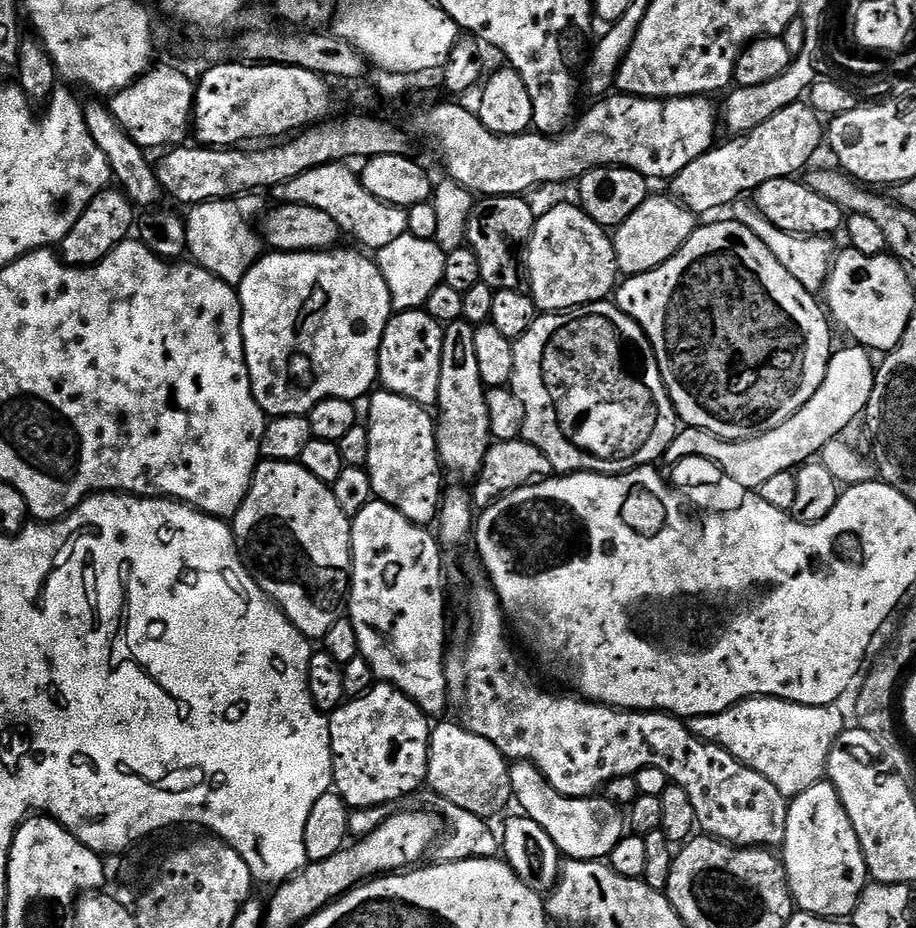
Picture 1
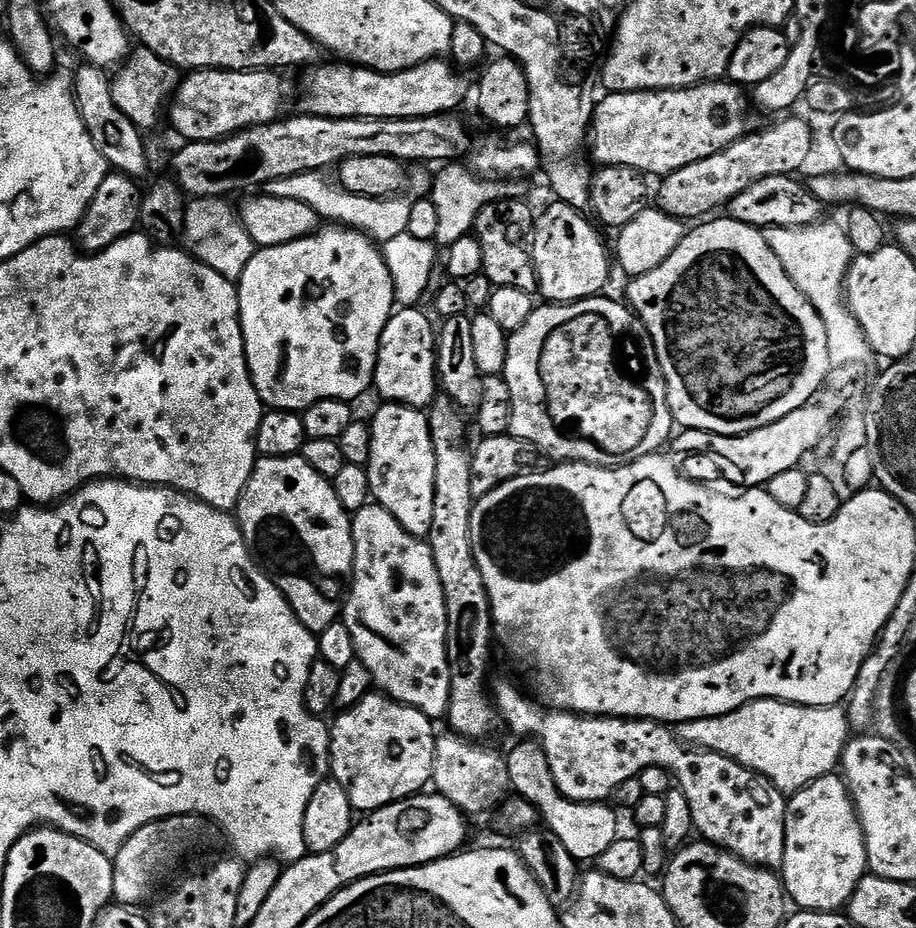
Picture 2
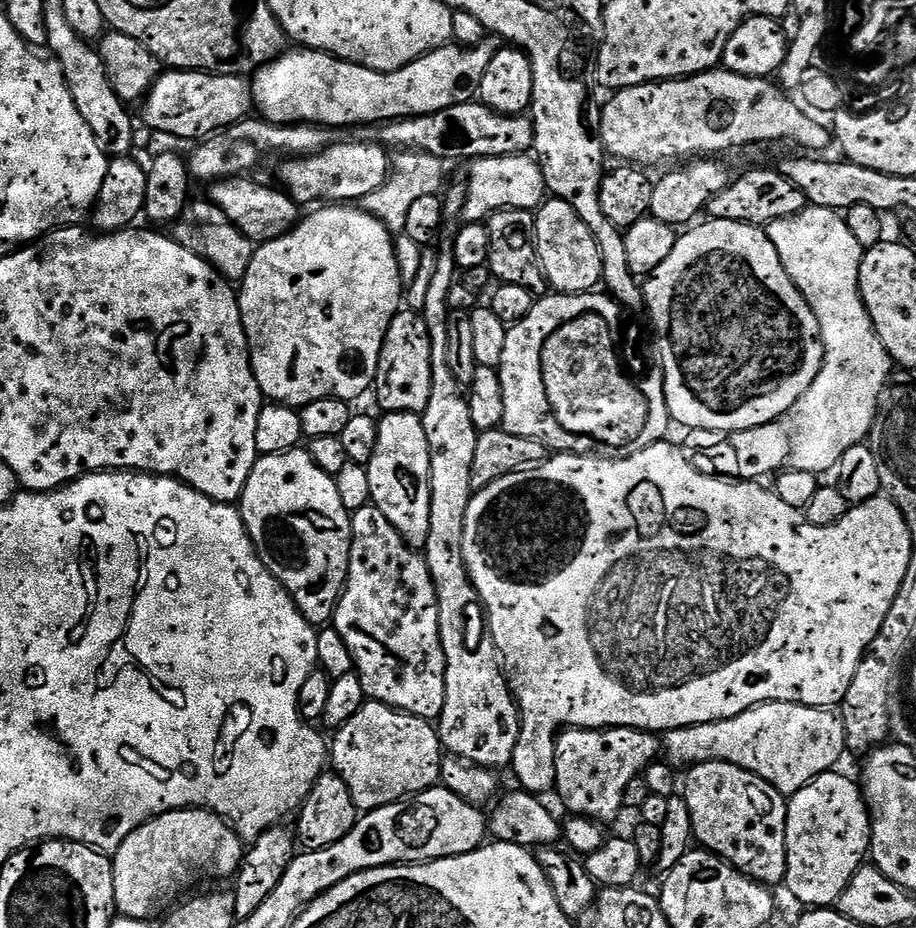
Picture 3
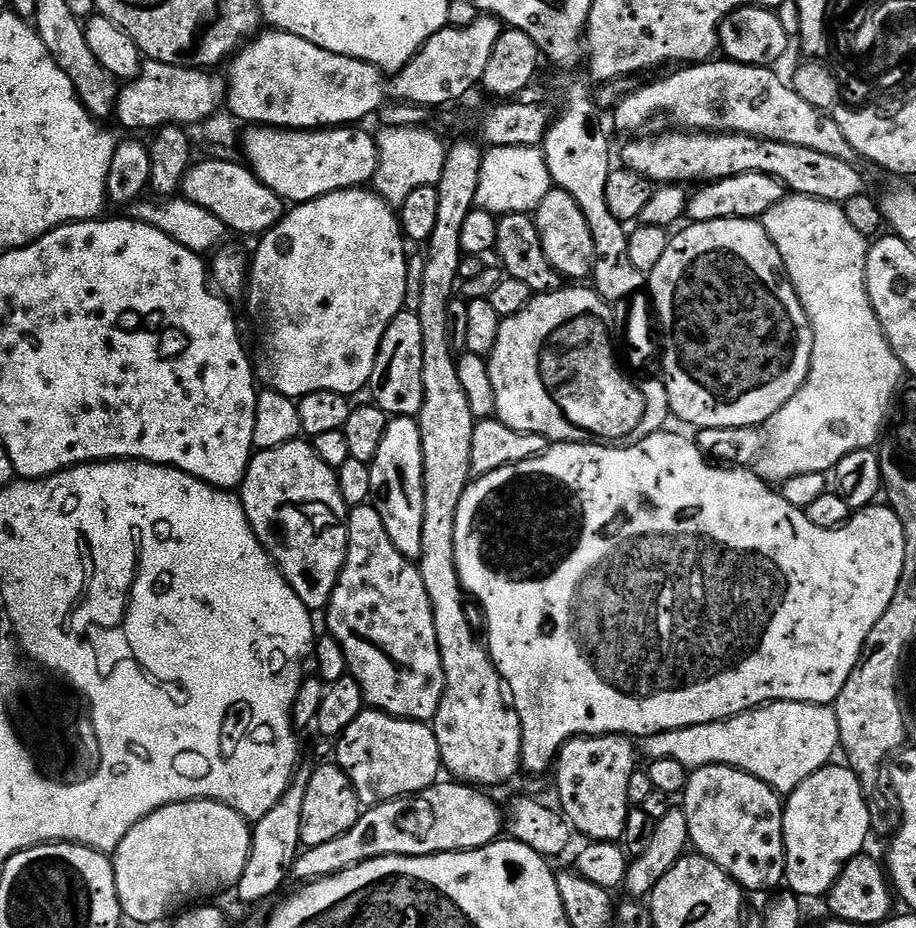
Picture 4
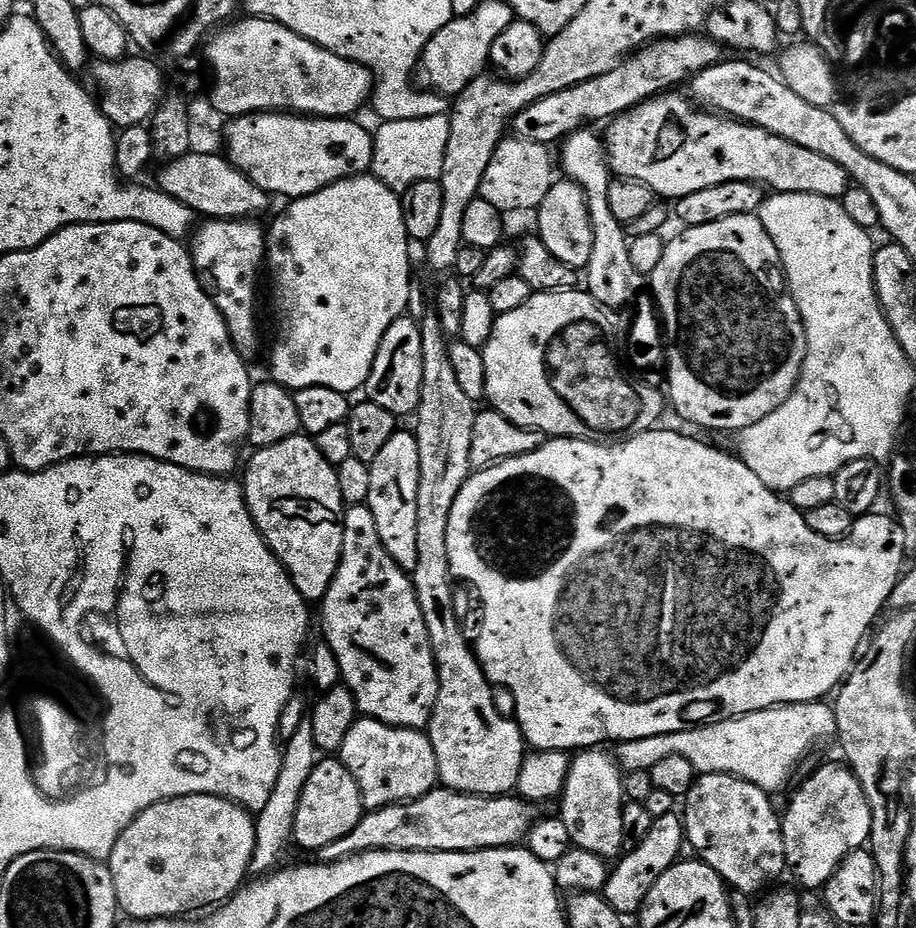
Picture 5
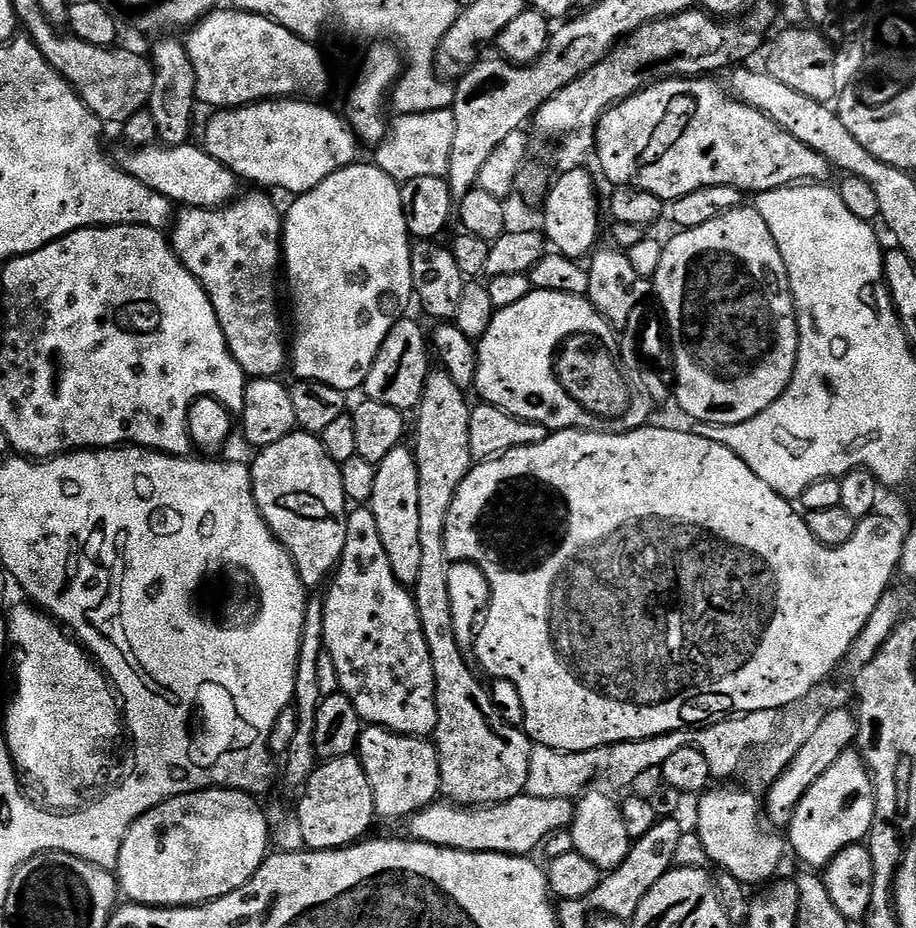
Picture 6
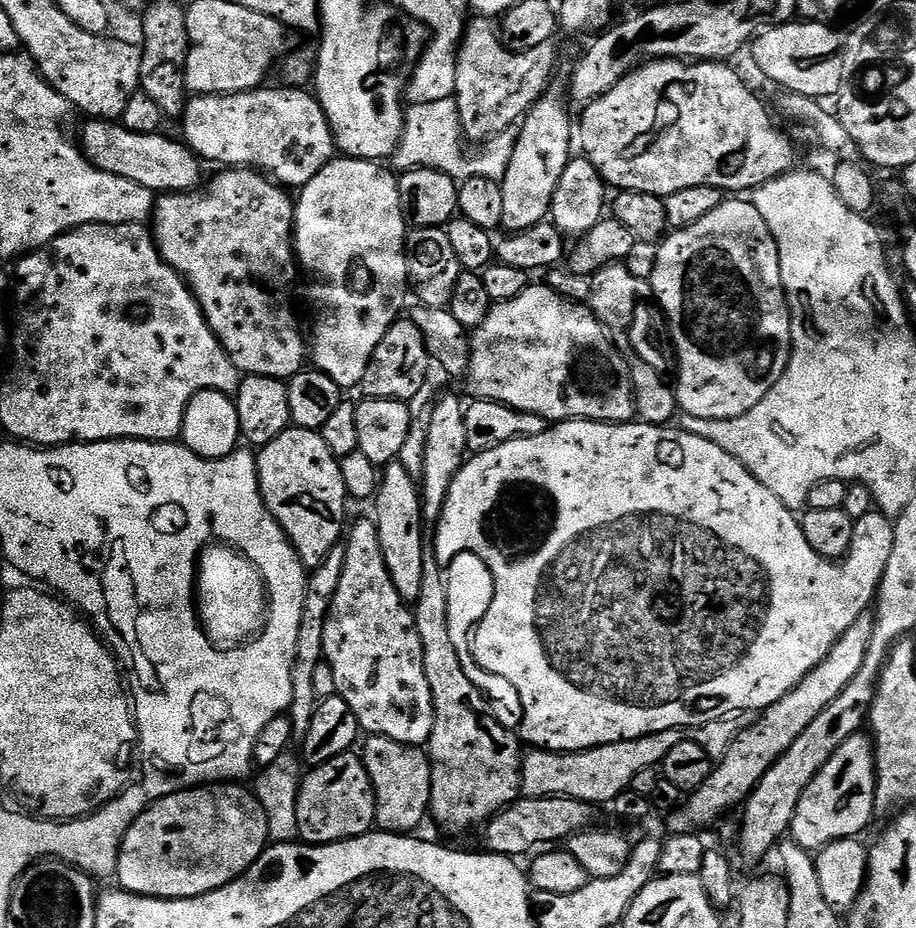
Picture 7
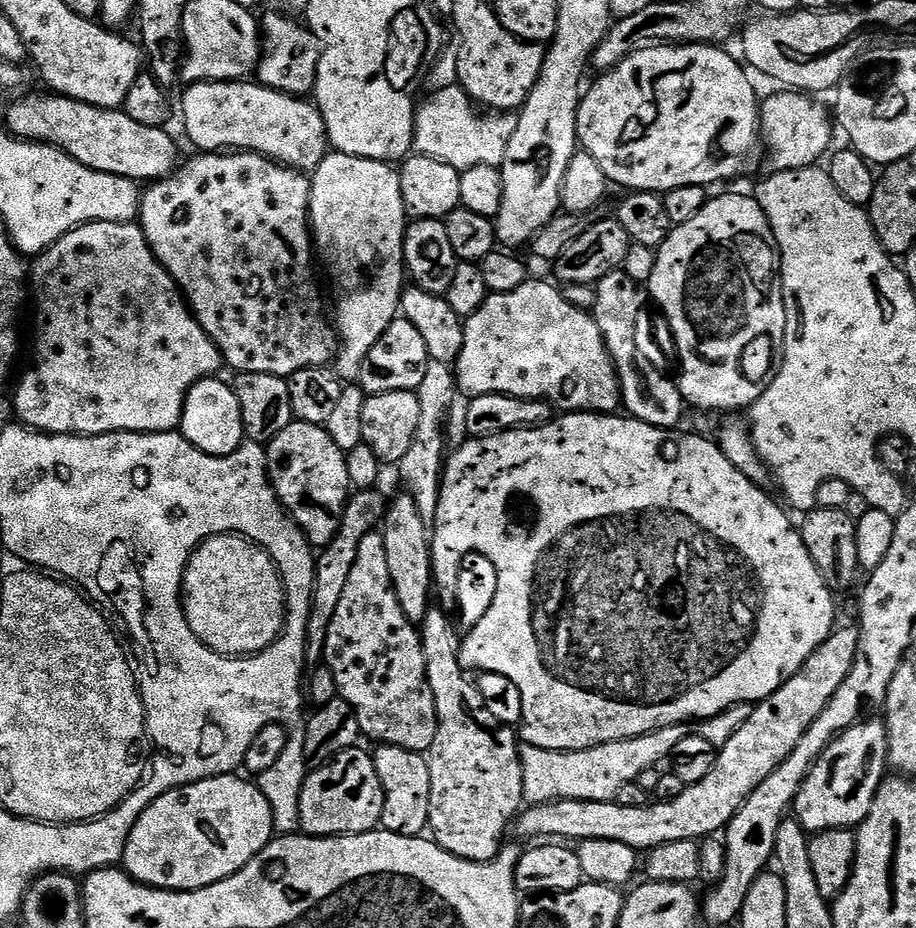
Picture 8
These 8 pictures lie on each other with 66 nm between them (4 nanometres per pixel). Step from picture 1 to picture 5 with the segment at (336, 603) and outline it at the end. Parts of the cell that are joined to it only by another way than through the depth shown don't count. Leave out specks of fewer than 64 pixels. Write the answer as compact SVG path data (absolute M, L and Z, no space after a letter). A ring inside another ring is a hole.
M297 434L278 442L274 446L255 449L248 460L248 473L242 479L244 501L248 503L248 513L270 550L280 560L281 566L288 572L298 594L306 602L323 601L330 582L342 558L342 534L344 533L344 513L346 505L342 490L338 490L336 465L322 458L315 439L307 434Z

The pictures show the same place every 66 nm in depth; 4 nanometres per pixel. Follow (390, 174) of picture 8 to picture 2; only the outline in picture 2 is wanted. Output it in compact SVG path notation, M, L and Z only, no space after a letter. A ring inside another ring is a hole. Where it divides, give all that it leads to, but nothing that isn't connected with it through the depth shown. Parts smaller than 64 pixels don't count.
M324 226L286 246L261 248L242 270L238 291L248 373L269 409L303 413L319 400L355 401L355 396L373 387L382 330L397 303L377 241L347 226Z

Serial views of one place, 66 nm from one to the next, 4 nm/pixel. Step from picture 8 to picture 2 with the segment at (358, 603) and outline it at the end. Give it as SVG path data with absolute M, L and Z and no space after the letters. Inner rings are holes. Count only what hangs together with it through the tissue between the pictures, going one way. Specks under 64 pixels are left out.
M370 502L352 516L354 538L354 566L352 579L346 592L342 619L350 638L354 638L356 658L370 672L373 685L383 695L399 704L410 706L433 722L443 721L450 706L452 665L448 662L448 611L434 566L434 554L427 539L410 534L380 504Z

